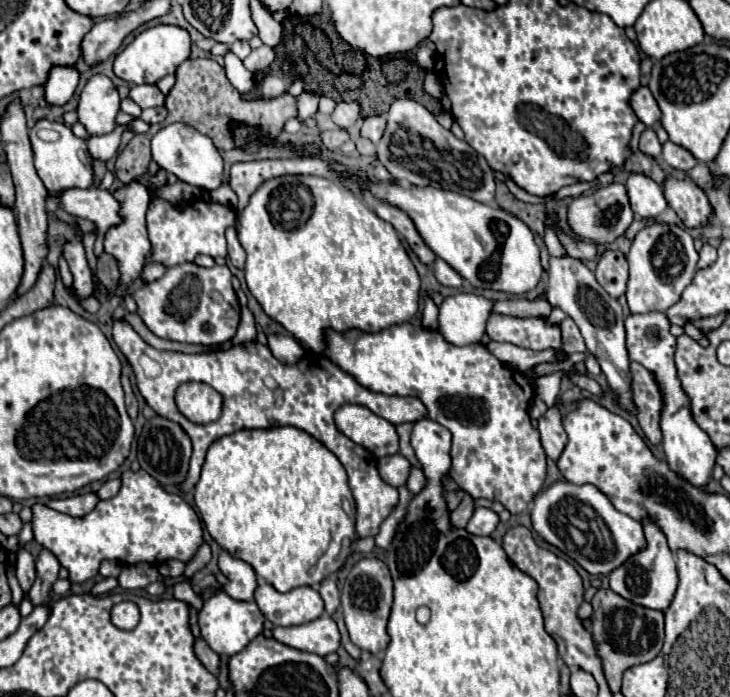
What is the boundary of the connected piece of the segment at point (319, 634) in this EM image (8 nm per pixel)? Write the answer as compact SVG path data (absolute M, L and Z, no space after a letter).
M318 617L316 621L296 627L274 627L272 634L274 639L288 647L316 653L320 657L336 653L340 647L340 631L332 617Z

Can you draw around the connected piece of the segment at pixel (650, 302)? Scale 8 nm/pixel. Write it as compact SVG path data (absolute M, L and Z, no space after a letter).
M660 223L644 227L636 233L626 259L630 265L626 299L632 313L666 311L680 299L682 291L692 283L692 277L698 269L698 253L692 237L682 227L668 227Z

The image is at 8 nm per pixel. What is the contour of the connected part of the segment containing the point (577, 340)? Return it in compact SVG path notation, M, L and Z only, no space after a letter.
M566 317L562 323L560 323L560 329L562 329L562 339L564 339L564 349L568 353L584 353L586 351L586 345L584 345L584 339L580 337L580 329L576 329L576 323Z

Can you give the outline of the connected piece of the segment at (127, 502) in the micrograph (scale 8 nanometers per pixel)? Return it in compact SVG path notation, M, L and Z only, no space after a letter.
M144 469L124 471L120 479L122 487L118 495L108 501L100 501L96 509L84 517L70 517L44 505L32 507L34 539L58 557L60 565L70 571L72 583L82 583L96 577L104 559L112 559L122 565L158 565L166 559L190 563L202 545L200 519L180 495L164 491L164 487Z

